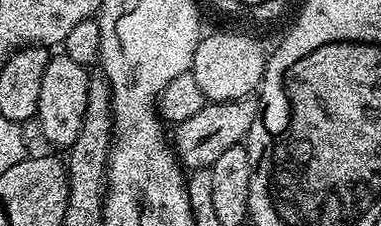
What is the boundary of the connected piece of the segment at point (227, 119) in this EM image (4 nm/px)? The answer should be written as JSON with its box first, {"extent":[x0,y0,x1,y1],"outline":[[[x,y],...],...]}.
{"extent":[172,97,258,171],"outline":[[[257,97],[237,98],[236,100],[228,100],[227,102],[207,101],[205,106],[200,108],[200,112],[196,112],[196,116],[188,116],[188,120],[177,123],[172,130],[172,149],[178,155],[178,161],[182,163],[187,171],[202,170],[205,171],[216,161],[220,155],[228,148],[245,143],[246,134],[252,128],[252,120],[256,120],[258,115]]]}

